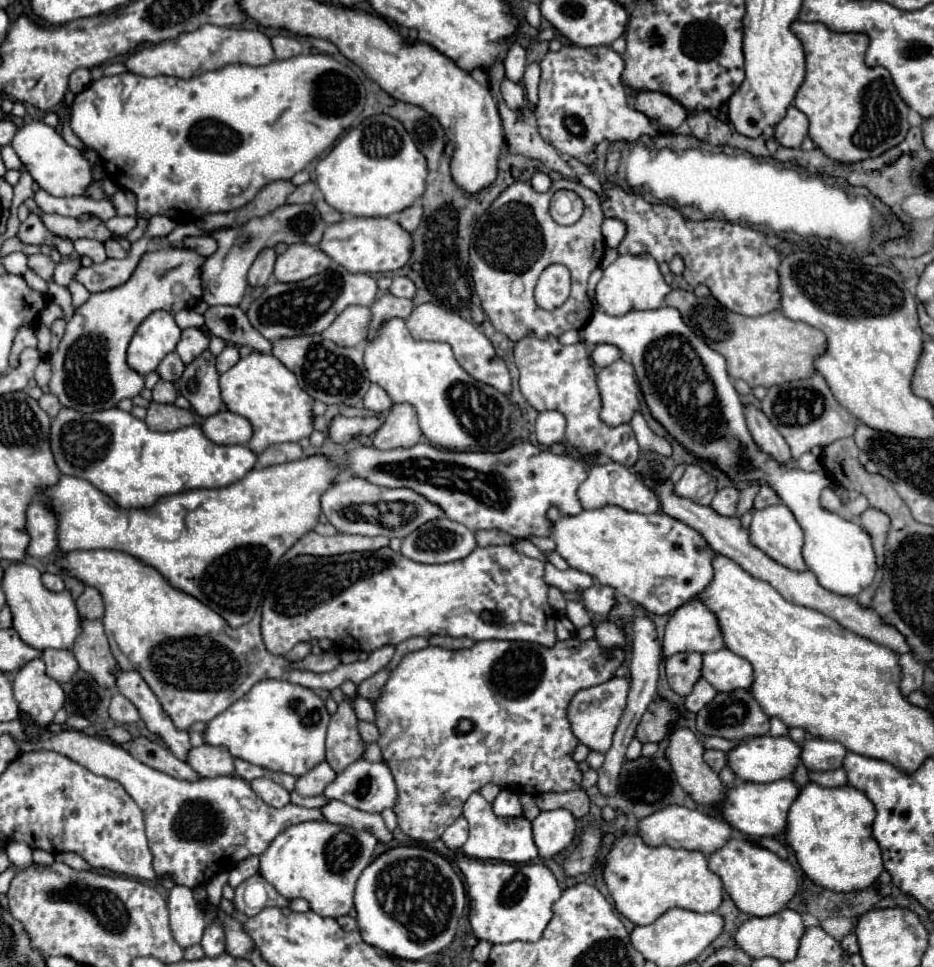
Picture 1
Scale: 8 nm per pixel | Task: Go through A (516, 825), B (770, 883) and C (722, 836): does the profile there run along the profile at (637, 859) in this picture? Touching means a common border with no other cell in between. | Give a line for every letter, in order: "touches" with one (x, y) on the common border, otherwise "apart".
A: apart
B: touches (716, 875)
C: touches (670, 846)

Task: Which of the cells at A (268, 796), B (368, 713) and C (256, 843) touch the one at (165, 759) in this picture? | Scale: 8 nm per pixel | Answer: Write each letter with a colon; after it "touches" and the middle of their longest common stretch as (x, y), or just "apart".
A: apart
B: apart
C: touches (158, 769)

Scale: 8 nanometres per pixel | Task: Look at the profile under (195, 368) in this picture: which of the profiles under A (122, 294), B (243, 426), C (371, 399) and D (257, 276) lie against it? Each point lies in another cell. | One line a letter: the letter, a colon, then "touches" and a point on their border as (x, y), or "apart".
A: apart
B: touches (212, 414)
C: apart
D: apart

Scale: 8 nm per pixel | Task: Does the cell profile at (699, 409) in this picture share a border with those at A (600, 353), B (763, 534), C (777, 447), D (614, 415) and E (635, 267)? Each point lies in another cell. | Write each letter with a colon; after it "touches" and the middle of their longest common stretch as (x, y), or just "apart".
A: touches (613, 344)
B: touches (802, 531)
C: touches (757, 445)
D: touches (636, 376)
E: touches (628, 312)

